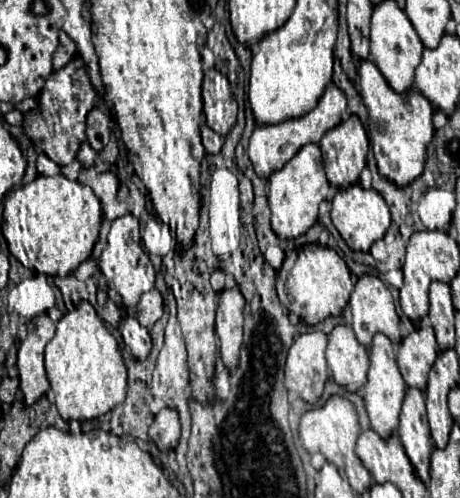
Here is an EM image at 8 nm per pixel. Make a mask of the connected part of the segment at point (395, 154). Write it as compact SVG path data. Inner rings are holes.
M372 59L360 61L358 69L358 87L364 105L368 107L370 115L370 141L374 159L378 165L380 175L394 181L396 185L408 185L424 171L424 157L426 147L434 135L432 125L432 105L422 97L422 93L410 89L406 93L396 93L380 73L380 69L374 65Z

